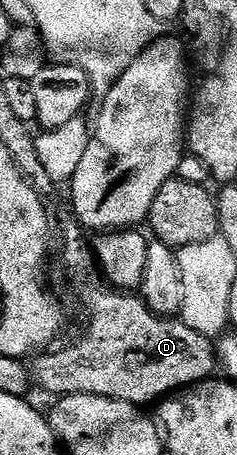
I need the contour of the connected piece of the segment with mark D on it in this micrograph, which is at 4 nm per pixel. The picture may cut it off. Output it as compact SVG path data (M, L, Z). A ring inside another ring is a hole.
M77 223L67 227L62 265L72 276L90 281L82 289L82 301L90 305L90 322L79 341L55 353L46 351L33 358L33 384L53 395L91 393L146 407L149 401L161 402L207 380L213 374L210 372L216 369L215 342L192 331L192 327L180 319L152 313L142 298L133 292L113 287L98 289L94 282L100 277L98 263L91 242L86 242L82 233L83 226Z

